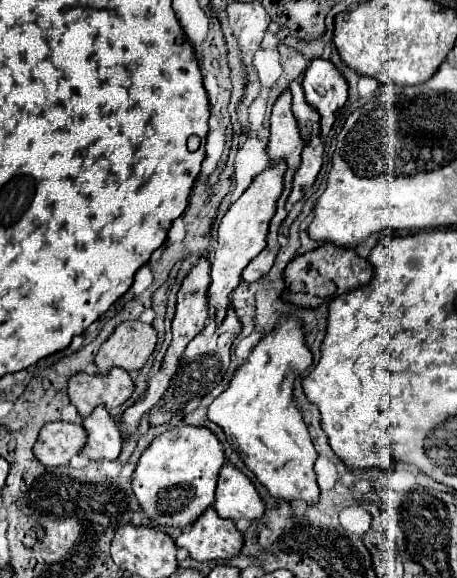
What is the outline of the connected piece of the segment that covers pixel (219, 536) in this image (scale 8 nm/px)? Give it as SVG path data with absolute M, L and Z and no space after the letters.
M209 507L195 523L183 529L175 543L177 547L185 547L195 561L231 559L243 547L243 533L231 519L221 519Z

